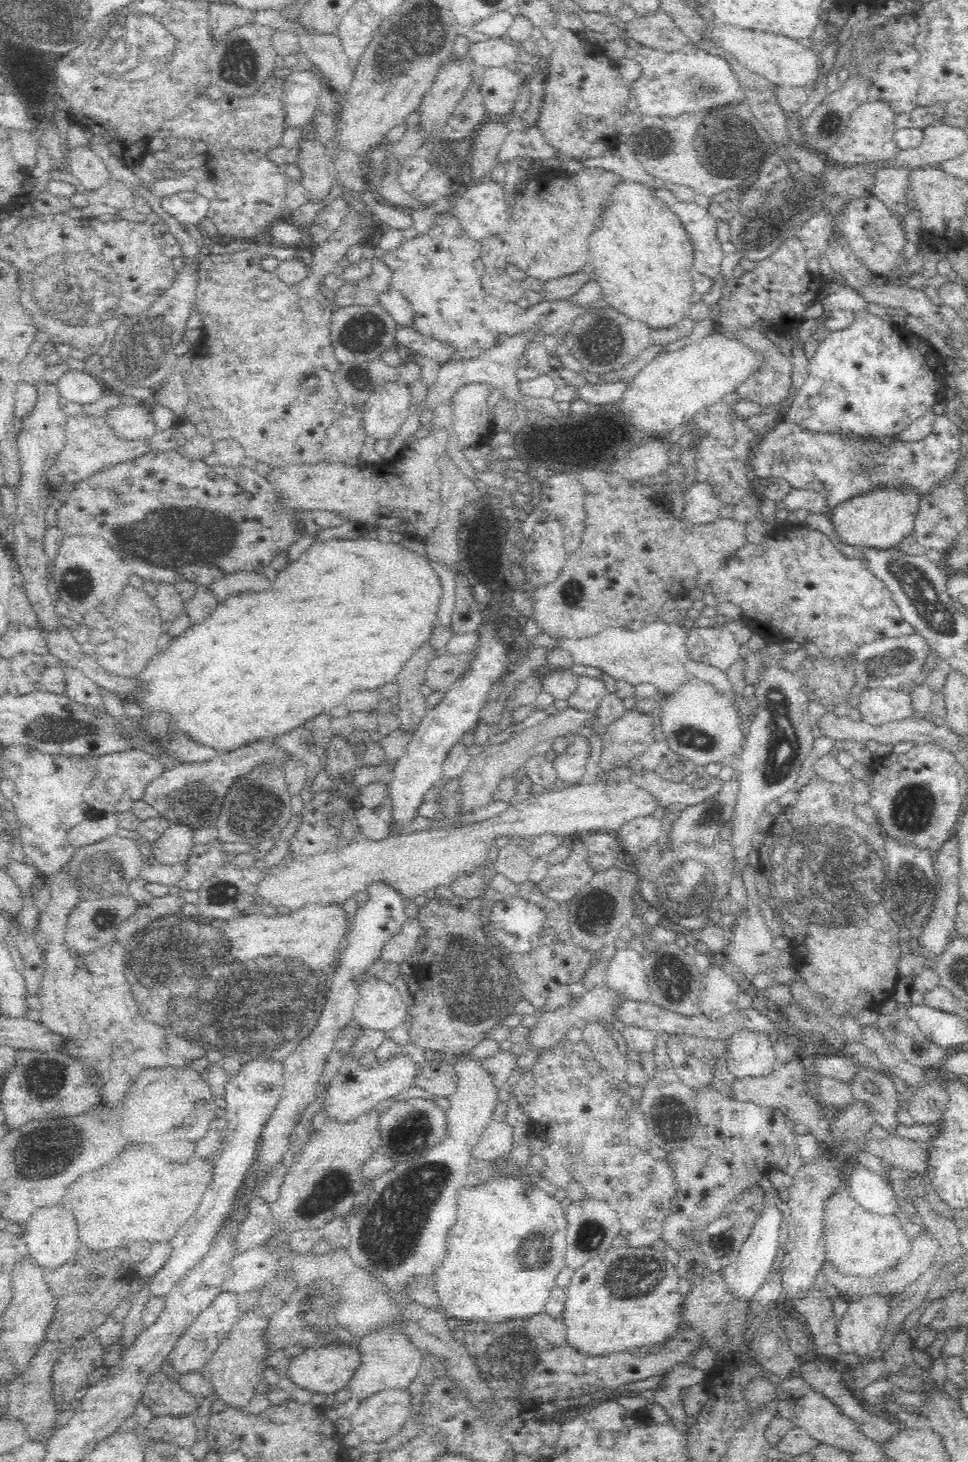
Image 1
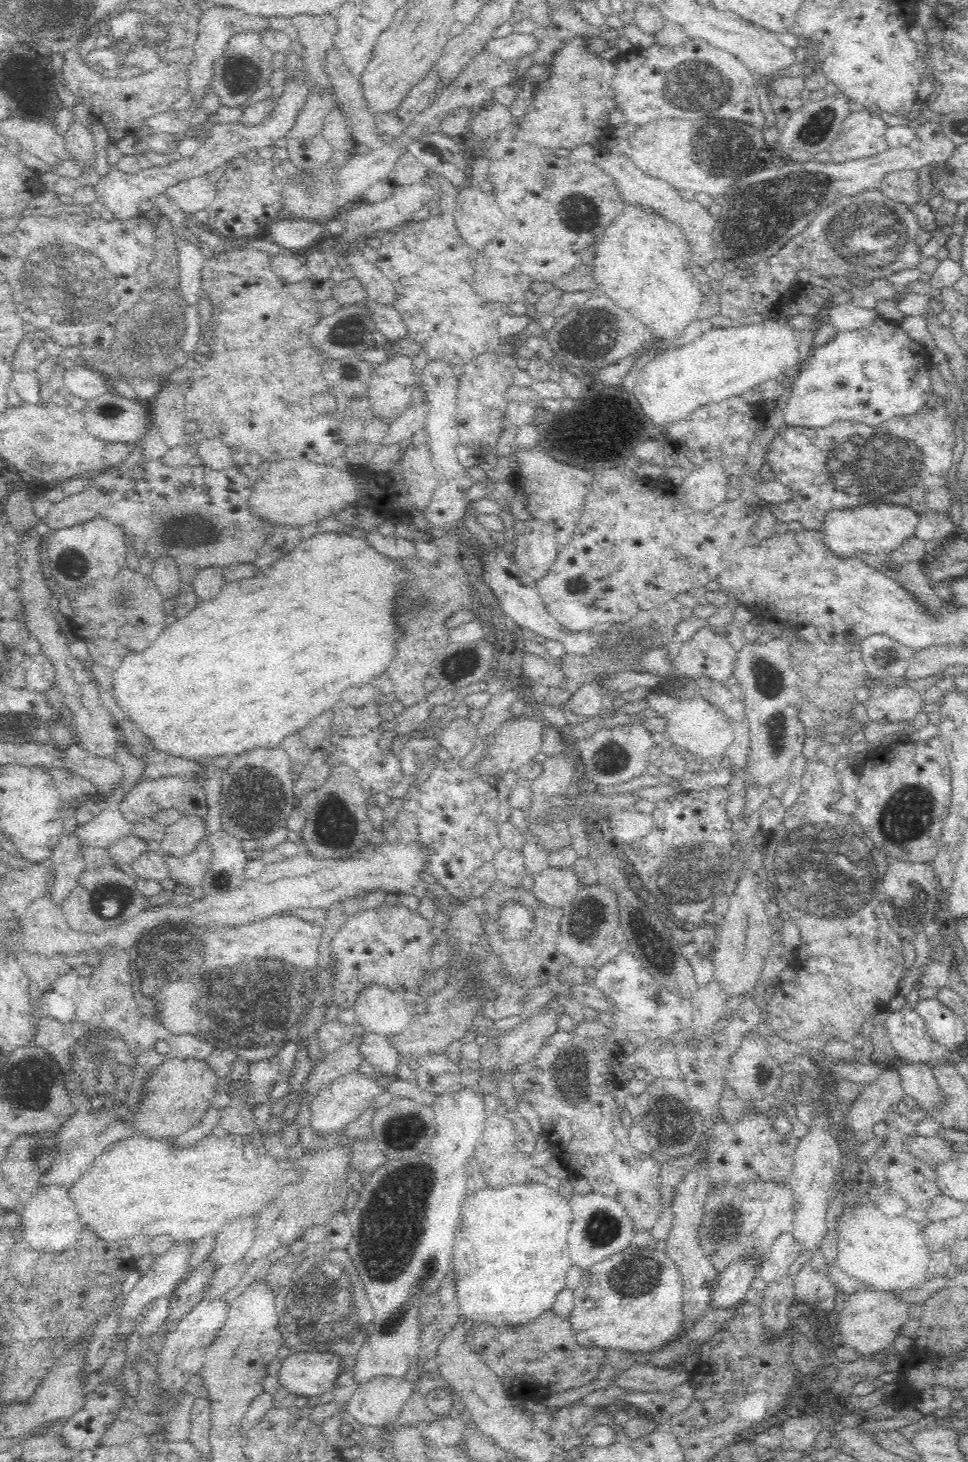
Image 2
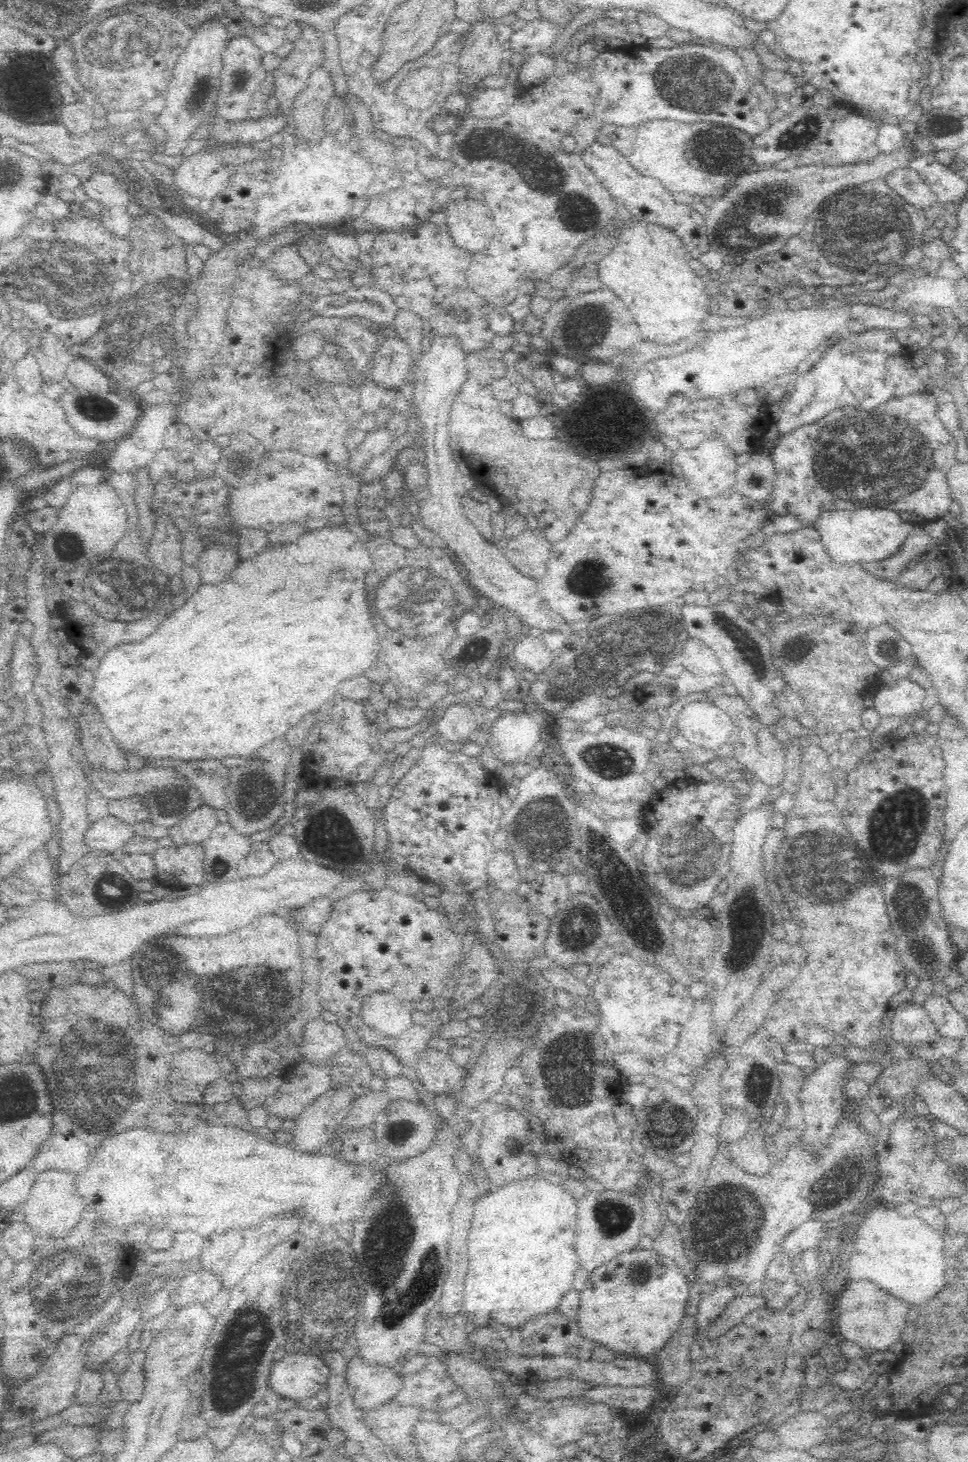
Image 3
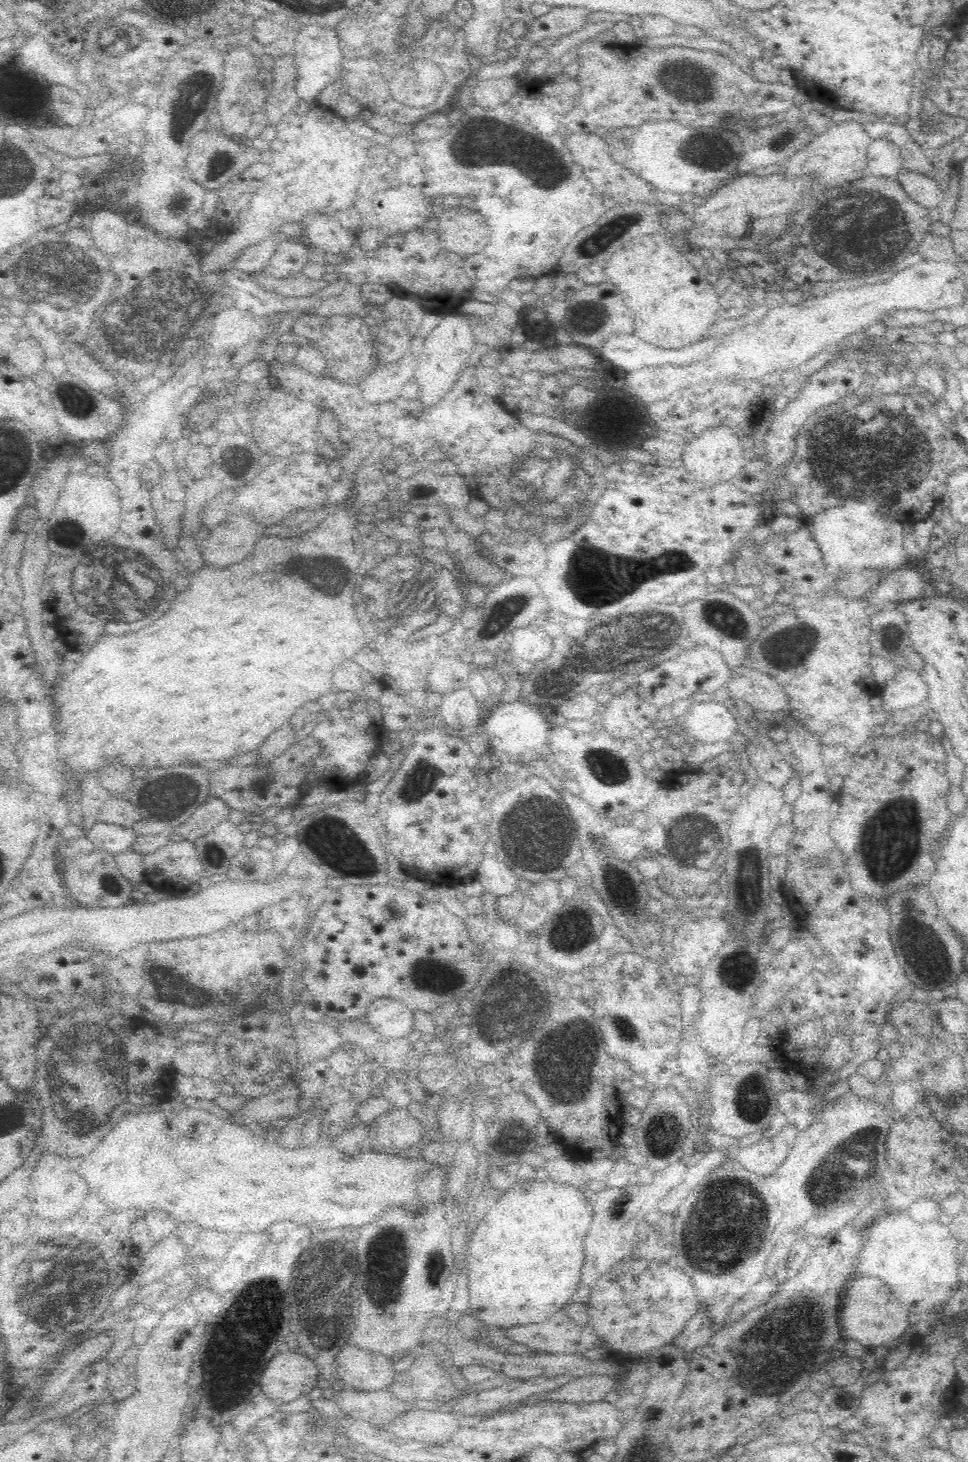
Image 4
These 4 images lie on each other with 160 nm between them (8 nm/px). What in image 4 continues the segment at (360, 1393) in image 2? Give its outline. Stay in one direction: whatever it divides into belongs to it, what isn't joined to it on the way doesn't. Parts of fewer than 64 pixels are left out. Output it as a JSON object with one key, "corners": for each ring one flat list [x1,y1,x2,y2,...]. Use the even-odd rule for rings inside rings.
{"corners":[[352,1344,350,1348,342,1348,342,1356,336,1358,334,1364,342,1380,358,1390,384,1388,394,1376,388,1355,378,1350,362,1350]]}

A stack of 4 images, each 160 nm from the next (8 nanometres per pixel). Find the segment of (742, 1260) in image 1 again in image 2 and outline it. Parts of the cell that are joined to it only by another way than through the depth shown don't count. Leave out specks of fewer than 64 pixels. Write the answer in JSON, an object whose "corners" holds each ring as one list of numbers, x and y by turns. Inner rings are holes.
{"corners":[[738,1261,727,1266,718,1275,718,1285,715,1285,709,1302,710,1310,731,1308,745,1301,750,1282,757,1273,754,1261]]}

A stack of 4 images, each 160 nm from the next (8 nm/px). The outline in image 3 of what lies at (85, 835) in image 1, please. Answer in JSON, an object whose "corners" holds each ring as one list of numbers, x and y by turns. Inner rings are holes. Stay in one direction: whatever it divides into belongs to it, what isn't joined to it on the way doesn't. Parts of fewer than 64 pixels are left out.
{"corners":[[109,814,90,826,90,830,86,831,85,843,87,846,92,846,94,850,117,855,134,836,136,834,131,826,118,822]]}

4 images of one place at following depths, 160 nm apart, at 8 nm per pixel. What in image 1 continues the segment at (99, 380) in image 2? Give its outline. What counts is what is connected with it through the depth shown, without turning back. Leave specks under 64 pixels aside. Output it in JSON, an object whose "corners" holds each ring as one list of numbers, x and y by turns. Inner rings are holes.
{"corners":[[69,369,57,382,60,386,61,396,78,404,90,404,104,399,107,394,103,384,100,384,94,373,83,370]]}

